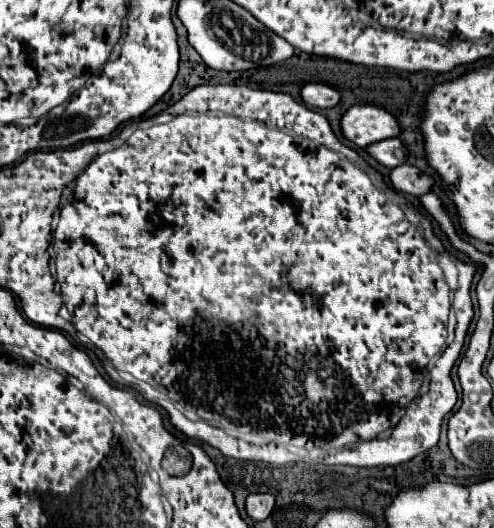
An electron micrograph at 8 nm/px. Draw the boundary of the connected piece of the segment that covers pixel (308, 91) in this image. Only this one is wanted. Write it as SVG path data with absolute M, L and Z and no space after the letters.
M316 82L304 84L300 88L300 96L302 96L304 104L310 108L332 108L340 100L340 94L334 88L326 86L326 84L316 84Z

